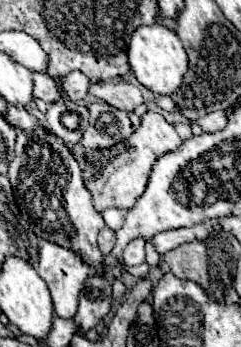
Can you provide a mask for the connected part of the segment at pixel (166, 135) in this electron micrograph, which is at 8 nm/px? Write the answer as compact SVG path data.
M148 111L146 115L140 117L140 127L134 129L134 133L128 139L124 139L108 149L88 151L86 161L80 165L80 169L82 169L84 187L92 195L94 209L98 213L112 209L112 207L130 209L136 203L136 199L142 195L142 191L146 189L148 175L150 175L154 161L160 155L164 155L166 151L178 149L180 145L182 145L182 139L174 131L174 127L160 113Z

